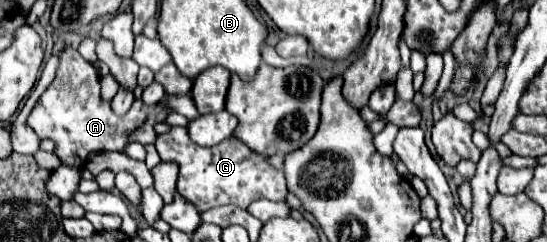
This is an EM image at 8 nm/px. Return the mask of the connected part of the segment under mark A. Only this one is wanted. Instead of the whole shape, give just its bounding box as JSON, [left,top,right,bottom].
[27,47,157,167]

